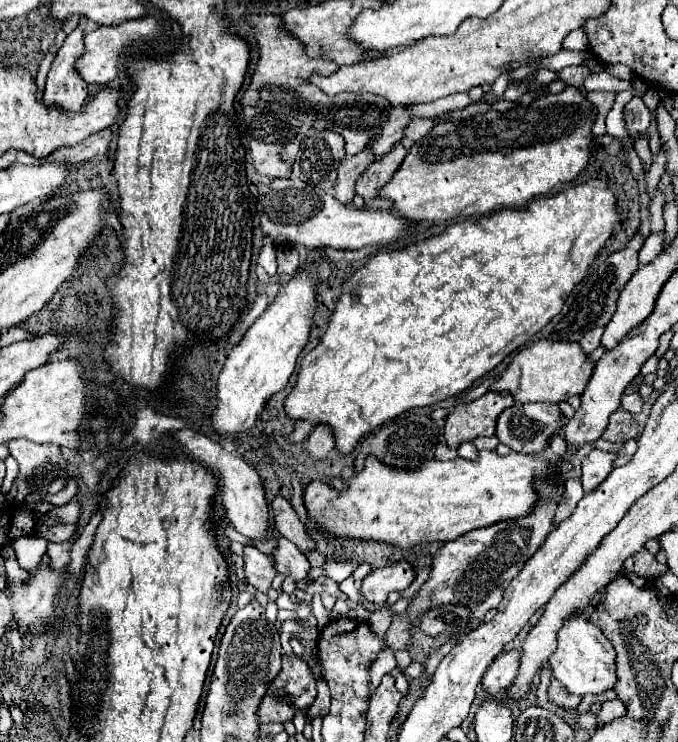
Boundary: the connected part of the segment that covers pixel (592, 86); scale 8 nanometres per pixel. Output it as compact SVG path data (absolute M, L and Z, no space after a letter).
M600 71L600 73L592 73L588 77L588 91L610 91L610 93L620 93L632 89L630 81L622 81L612 77L608 71Z

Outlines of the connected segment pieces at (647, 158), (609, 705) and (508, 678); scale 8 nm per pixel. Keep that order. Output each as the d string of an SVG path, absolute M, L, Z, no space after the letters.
M643 136L637 138L634 141L634 148L636 149L639 157L642 159L642 162L644 163L644 168L646 170L649 170L653 163L653 156L649 148L648 140Z
M614 699L614 701L606 701L598 713L598 721L602 723L610 723L618 717L624 717L626 711L624 711L624 703L620 703L620 699Z
M514 647L508 653L502 653L496 663L492 663L488 667L488 671L484 673L482 679L482 695L496 695L498 691L506 689L512 685L512 679L516 677L516 671L520 669L520 655L522 655L522 647Z

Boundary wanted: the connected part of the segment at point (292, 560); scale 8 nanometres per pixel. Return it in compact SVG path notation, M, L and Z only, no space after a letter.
M274 537L274 539L276 539L276 549L272 553L272 559L274 559L274 567L278 569L278 573L292 575L294 581L306 579L310 563L304 557L304 553L300 553L300 549L284 537Z

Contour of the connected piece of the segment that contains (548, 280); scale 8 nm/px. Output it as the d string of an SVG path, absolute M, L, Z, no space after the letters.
M592 177L576 187L570 187L556 197L544 197L544 199L534 199L522 209L504 209L498 211L490 217L482 219L468 219L454 223L446 227L444 233L434 235L424 241L410 243L402 249L396 251L380 251L374 255L362 269L358 269L344 285L344 293L336 303L336 311L328 323L328 329L322 337L322 341L304 357L298 373L296 387L292 393L286 397L286 413L292 419L308 419L312 423L326 423L334 429L336 437L336 449L340 453L350 453L356 443L370 431L374 431L378 425L394 419L396 415L414 409L414 407L424 407L432 405L438 401L444 401L448 397L454 397L468 389L478 377L490 373L496 365L504 361L506 355L522 347L534 333L538 333L554 315L560 313L564 301L572 293L572 289L588 275L592 261L598 257L598 253L606 247L606 241L612 237L614 225L620 221L618 205L616 205L616 195L612 195L612 189L608 187L606 181Z

